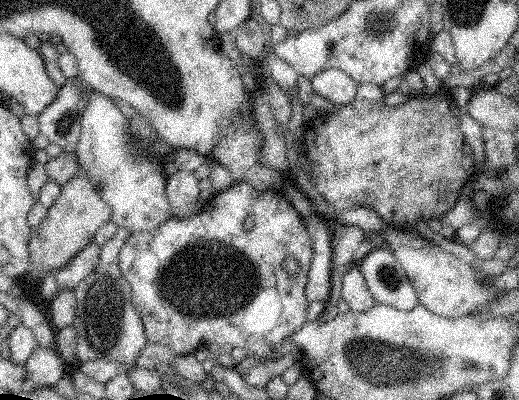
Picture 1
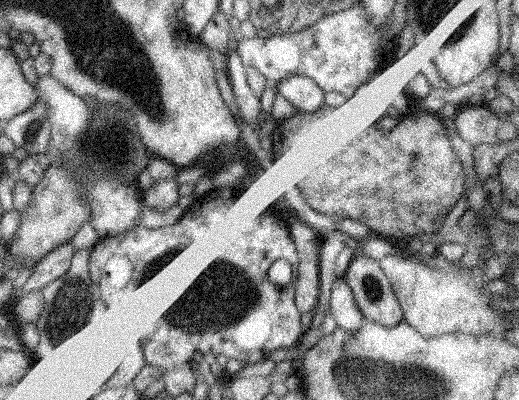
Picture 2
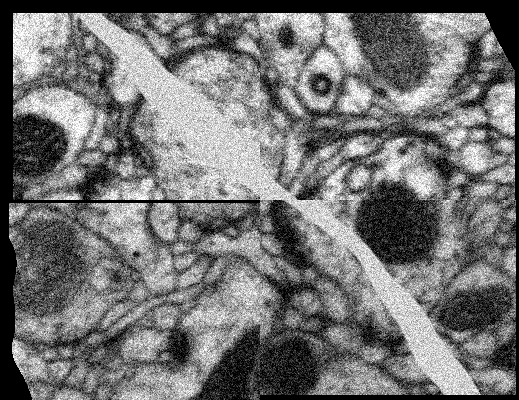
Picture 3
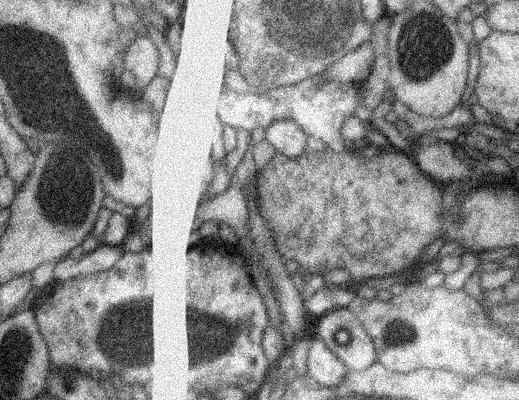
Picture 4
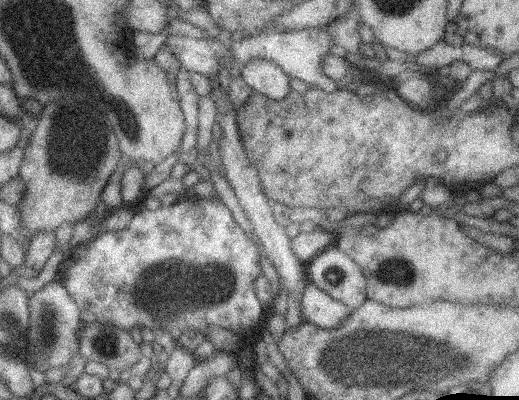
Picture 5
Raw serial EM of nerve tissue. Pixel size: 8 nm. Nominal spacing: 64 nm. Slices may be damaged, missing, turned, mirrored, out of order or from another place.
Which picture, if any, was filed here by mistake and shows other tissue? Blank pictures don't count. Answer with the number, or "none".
none

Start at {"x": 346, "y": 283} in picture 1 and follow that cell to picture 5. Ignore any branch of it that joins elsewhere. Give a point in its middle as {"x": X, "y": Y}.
{"x": 318, "y": 308}

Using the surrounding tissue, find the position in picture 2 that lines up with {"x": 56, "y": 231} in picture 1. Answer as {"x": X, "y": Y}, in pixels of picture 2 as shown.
{"x": 31, "y": 239}

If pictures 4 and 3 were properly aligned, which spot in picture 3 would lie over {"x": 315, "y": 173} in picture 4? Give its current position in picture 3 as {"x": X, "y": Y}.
{"x": 182, "y": 188}

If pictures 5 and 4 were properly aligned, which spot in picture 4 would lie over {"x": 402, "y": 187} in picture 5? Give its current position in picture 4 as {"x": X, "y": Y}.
{"x": 413, "y": 252}

